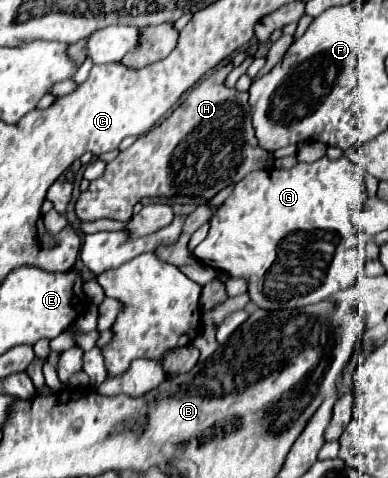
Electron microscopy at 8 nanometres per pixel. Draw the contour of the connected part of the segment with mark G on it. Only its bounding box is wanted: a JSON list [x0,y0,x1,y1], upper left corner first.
[193,158,369,310]

